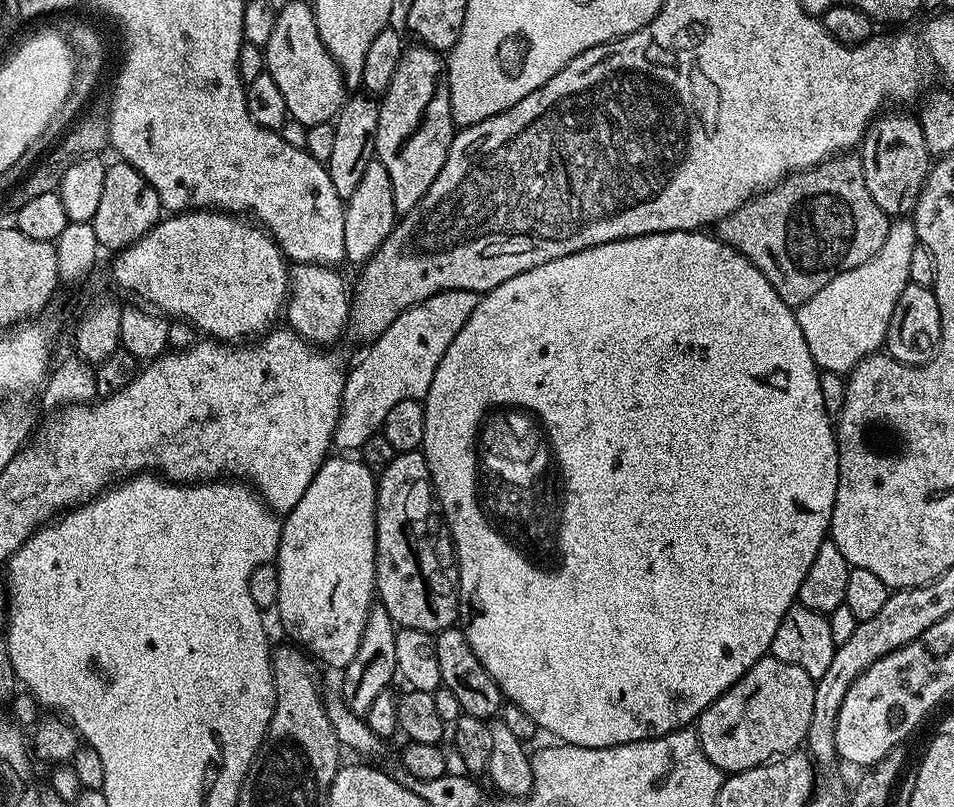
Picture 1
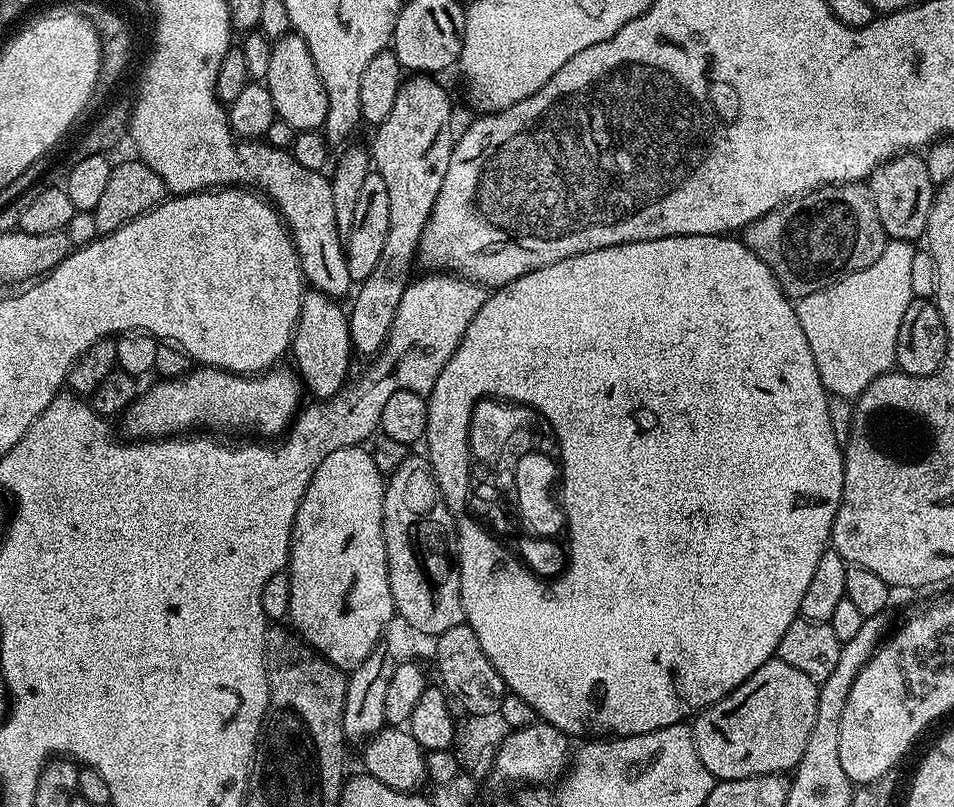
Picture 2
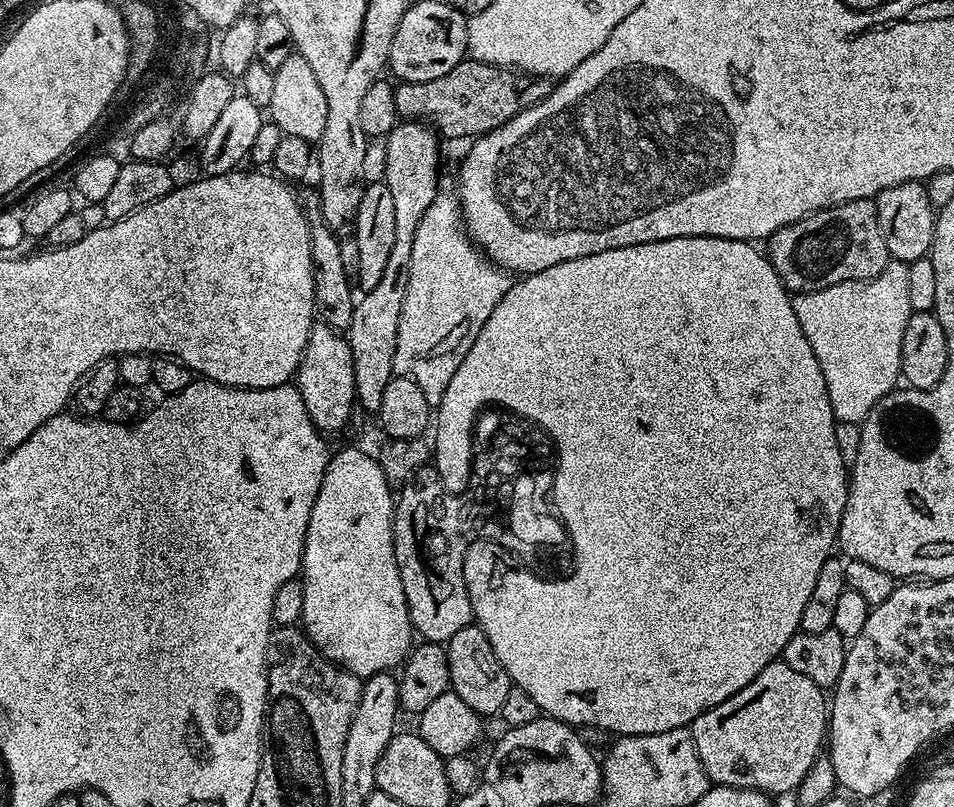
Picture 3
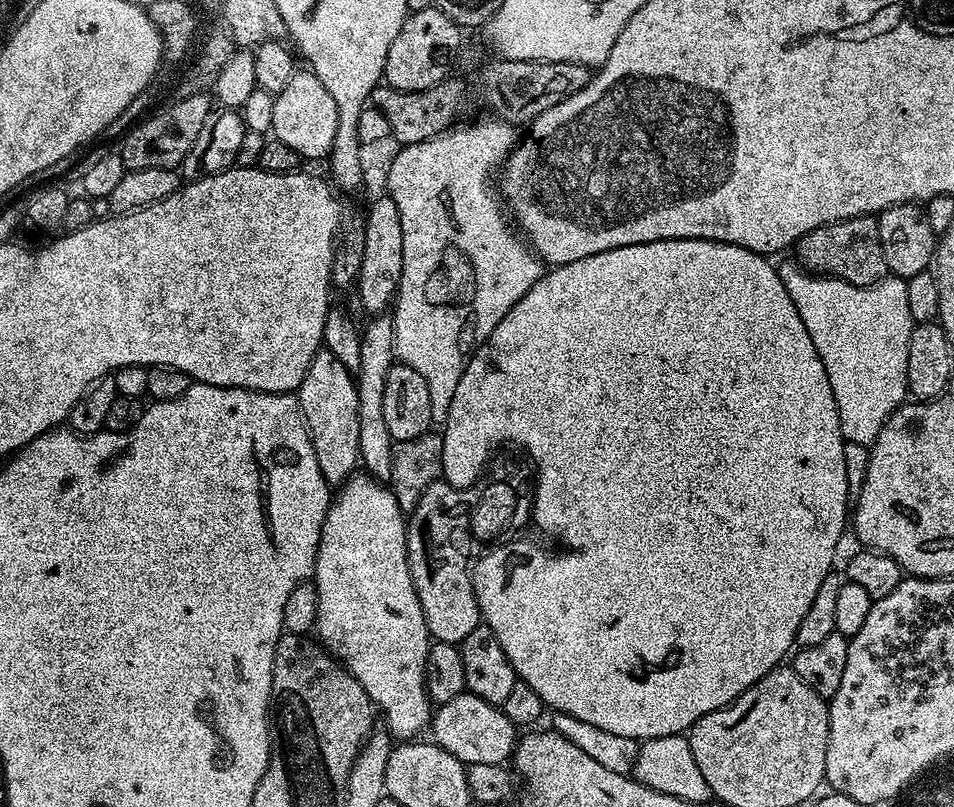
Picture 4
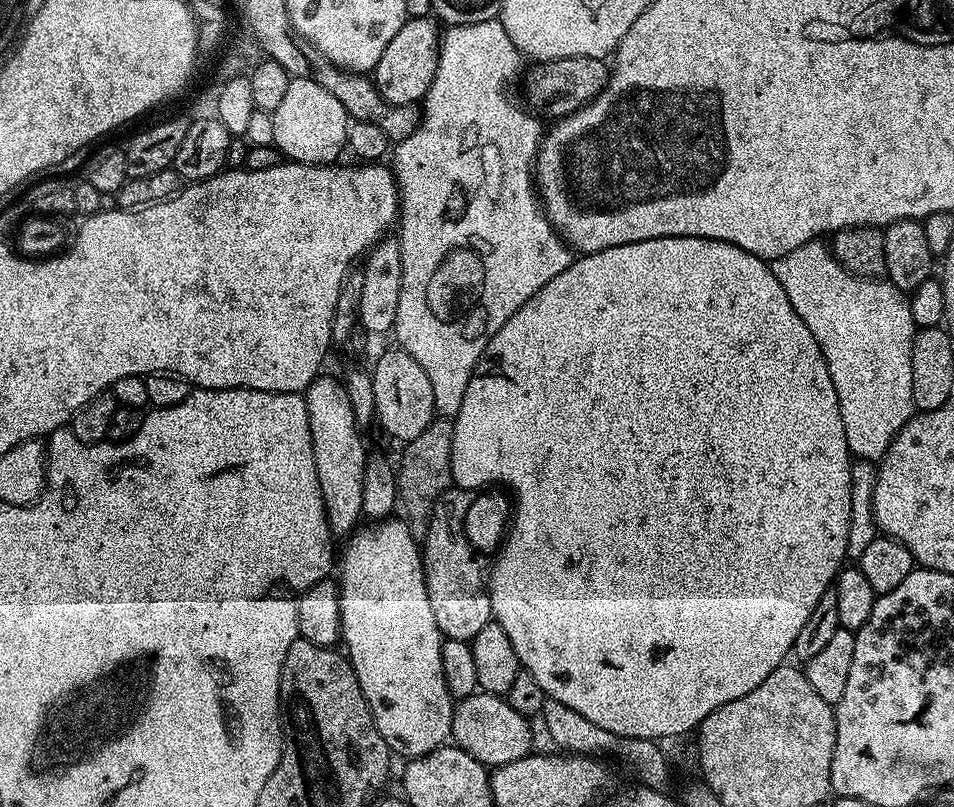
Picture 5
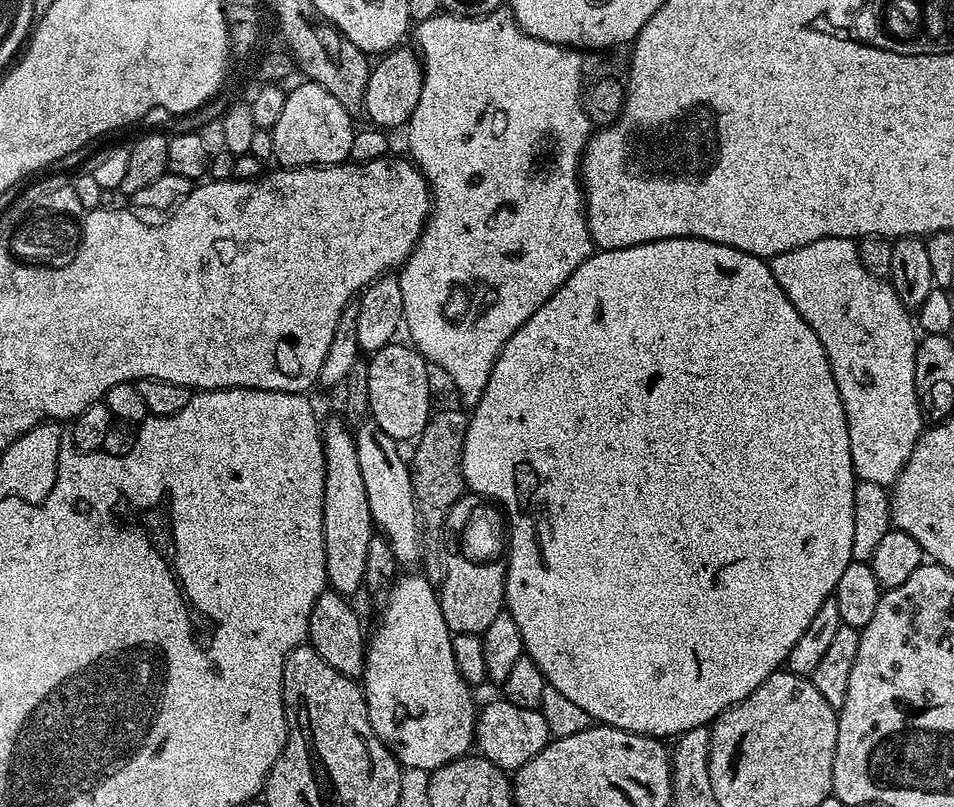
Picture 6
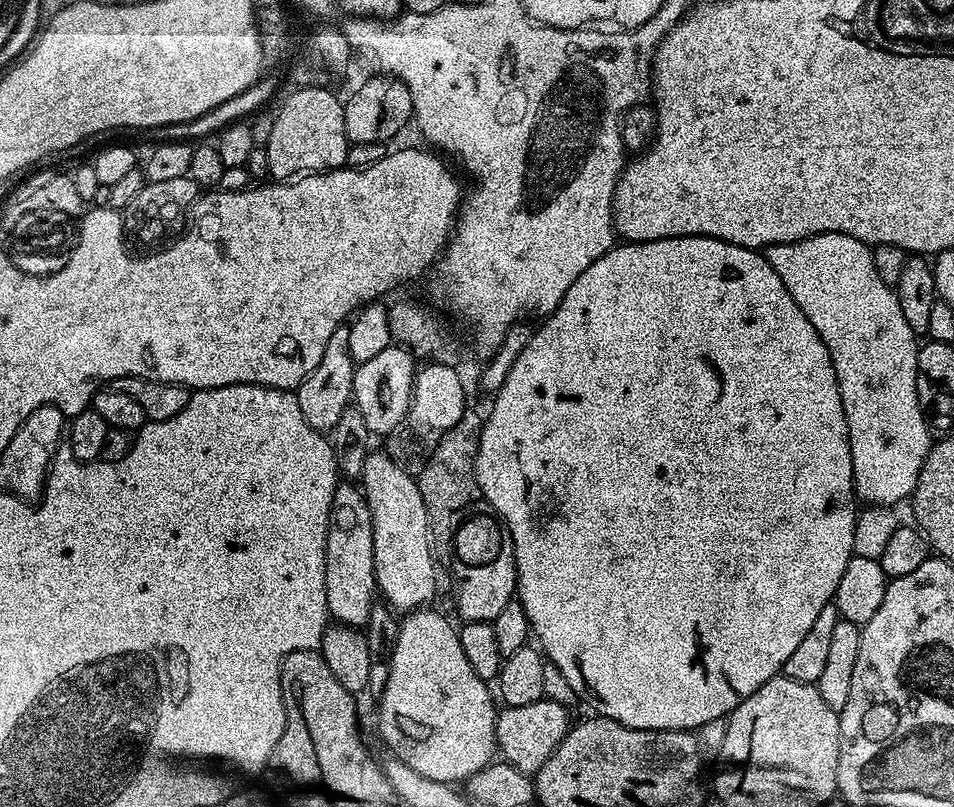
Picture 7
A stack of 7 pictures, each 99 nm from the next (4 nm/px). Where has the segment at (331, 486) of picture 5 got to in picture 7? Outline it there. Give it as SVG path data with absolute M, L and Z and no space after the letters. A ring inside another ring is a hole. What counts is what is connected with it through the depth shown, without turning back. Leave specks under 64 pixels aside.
M340 482L334 490L324 561L326 562L326 602L329 617L335 623L343 624L353 630L363 629L370 618L378 589L374 566L372 515L363 491L355 483Z

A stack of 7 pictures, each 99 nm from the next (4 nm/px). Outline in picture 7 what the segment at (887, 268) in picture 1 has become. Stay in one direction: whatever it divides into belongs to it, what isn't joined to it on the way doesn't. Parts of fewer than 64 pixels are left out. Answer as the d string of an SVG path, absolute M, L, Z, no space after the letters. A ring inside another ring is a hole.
M823 232L798 242L771 244L763 249L762 255L770 266L774 266L774 274L782 278L782 286L790 290L790 298L798 302L798 310L802 310L810 320L810 326L818 330L832 359L838 390L842 394L842 410L846 414L852 487L857 497L868 506L896 506L899 500L907 501L916 489L930 447L929 421L918 402L916 385L918 334L910 330L910 322L906 322L902 306L898 306L893 285L878 278L872 248L841 232Z

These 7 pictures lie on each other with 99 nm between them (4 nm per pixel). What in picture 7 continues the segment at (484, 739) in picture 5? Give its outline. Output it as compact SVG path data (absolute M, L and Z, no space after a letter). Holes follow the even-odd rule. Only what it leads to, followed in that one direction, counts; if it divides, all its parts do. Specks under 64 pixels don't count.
M550 699L530 702L530 706L504 706L496 717L496 746L499 755L518 770L534 774L558 750L570 727L569 709Z

